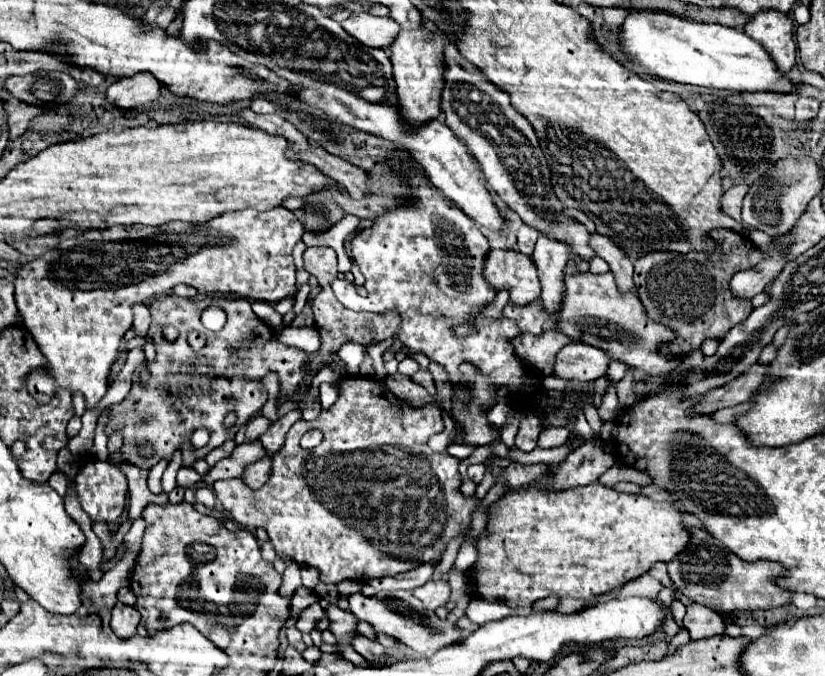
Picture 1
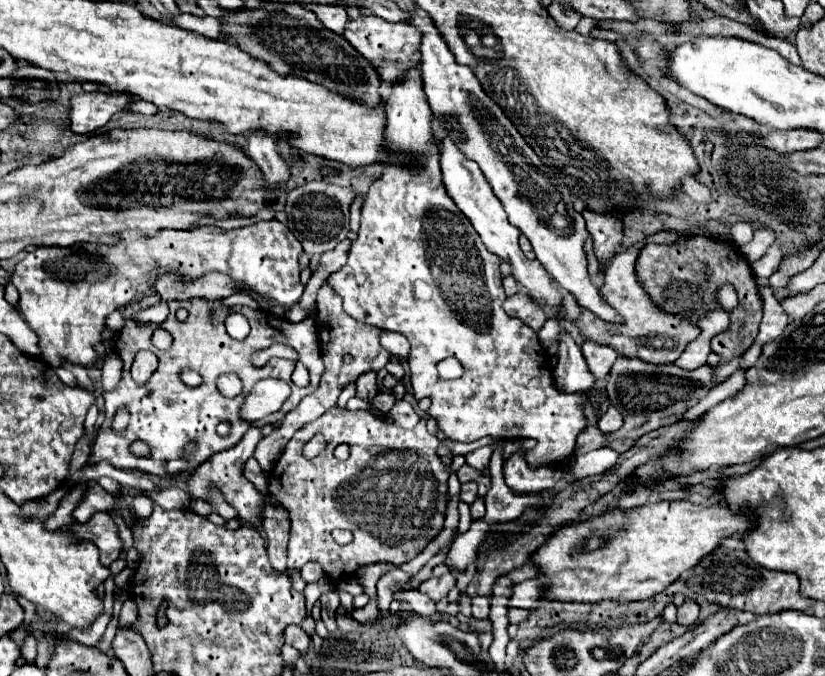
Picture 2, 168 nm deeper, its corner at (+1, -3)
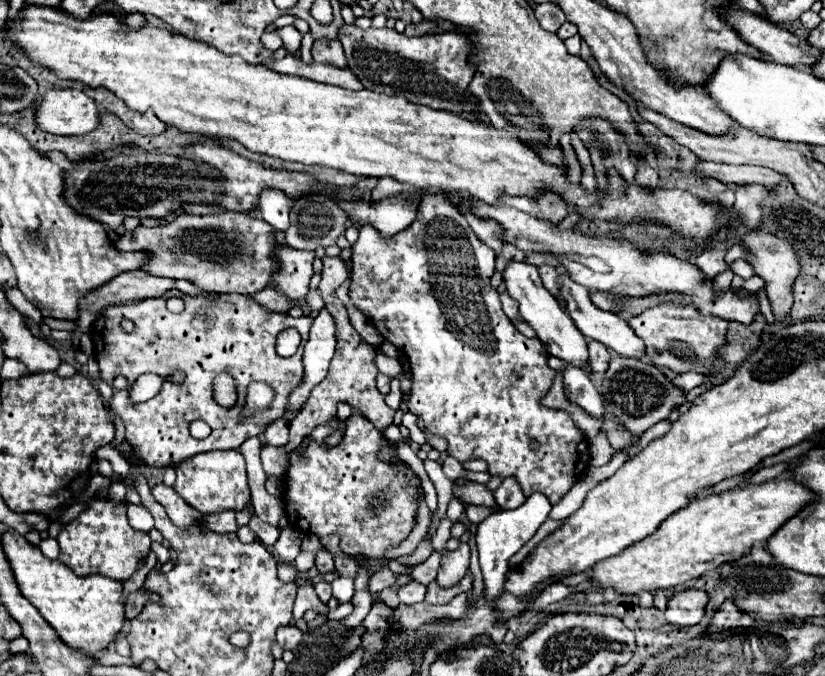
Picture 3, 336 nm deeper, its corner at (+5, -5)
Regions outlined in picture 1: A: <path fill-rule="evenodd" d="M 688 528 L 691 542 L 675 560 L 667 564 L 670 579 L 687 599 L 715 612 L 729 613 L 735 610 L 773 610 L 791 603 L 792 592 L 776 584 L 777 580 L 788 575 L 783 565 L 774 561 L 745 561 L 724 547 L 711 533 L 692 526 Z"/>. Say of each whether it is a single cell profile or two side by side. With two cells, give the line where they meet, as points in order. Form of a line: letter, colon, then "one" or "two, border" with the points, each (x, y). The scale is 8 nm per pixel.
A: one

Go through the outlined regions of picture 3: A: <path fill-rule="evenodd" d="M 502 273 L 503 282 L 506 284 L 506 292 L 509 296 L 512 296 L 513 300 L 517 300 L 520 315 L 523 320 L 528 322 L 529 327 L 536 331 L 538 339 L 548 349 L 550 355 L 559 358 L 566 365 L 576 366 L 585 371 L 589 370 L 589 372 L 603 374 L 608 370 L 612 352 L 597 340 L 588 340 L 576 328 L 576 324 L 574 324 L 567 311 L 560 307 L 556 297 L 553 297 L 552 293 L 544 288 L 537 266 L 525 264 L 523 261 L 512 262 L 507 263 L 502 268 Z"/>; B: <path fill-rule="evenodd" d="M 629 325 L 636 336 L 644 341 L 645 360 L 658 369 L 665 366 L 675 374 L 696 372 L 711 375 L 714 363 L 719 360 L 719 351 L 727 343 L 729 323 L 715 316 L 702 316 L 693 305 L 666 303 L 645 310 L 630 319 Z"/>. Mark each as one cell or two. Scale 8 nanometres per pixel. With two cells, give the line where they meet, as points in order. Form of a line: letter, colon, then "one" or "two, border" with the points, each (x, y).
A: two, border (588, 340), (588, 355), (588, 369)
B: one

